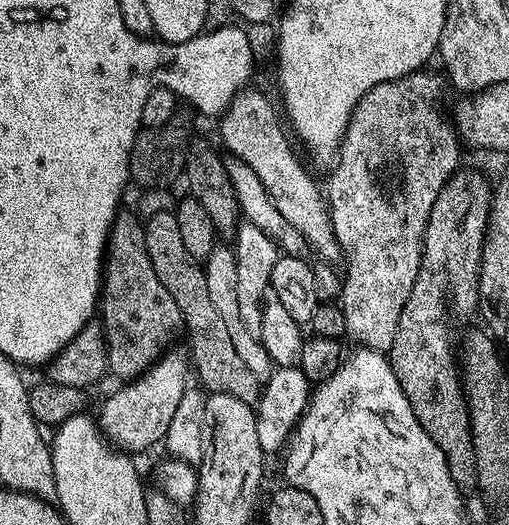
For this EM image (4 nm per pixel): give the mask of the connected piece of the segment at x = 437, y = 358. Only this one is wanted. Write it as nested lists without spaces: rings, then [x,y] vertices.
[[[459,168],[454,171],[428,216],[422,237],[422,263],[416,272],[416,284],[412,284],[412,292],[408,292],[408,304],[404,304],[404,312],[400,312],[400,324],[396,324],[396,340],[392,340],[392,348],[388,352],[392,372],[396,372],[400,388],[404,388],[404,396],[408,396],[412,412],[416,412],[416,420],[420,420],[424,432],[428,432],[428,436],[436,440],[436,448],[444,452],[444,460],[448,460],[448,472],[452,472],[456,488],[466,496],[478,490],[476,452],[470,431],[470,410],[466,407],[466,392],[460,377],[460,362],[456,357],[456,338],[454,342],[446,321],[450,318],[450,310],[458,318],[479,313],[478,269],[482,267],[482,245],[486,243],[491,205],[492,182],[478,170]]]

